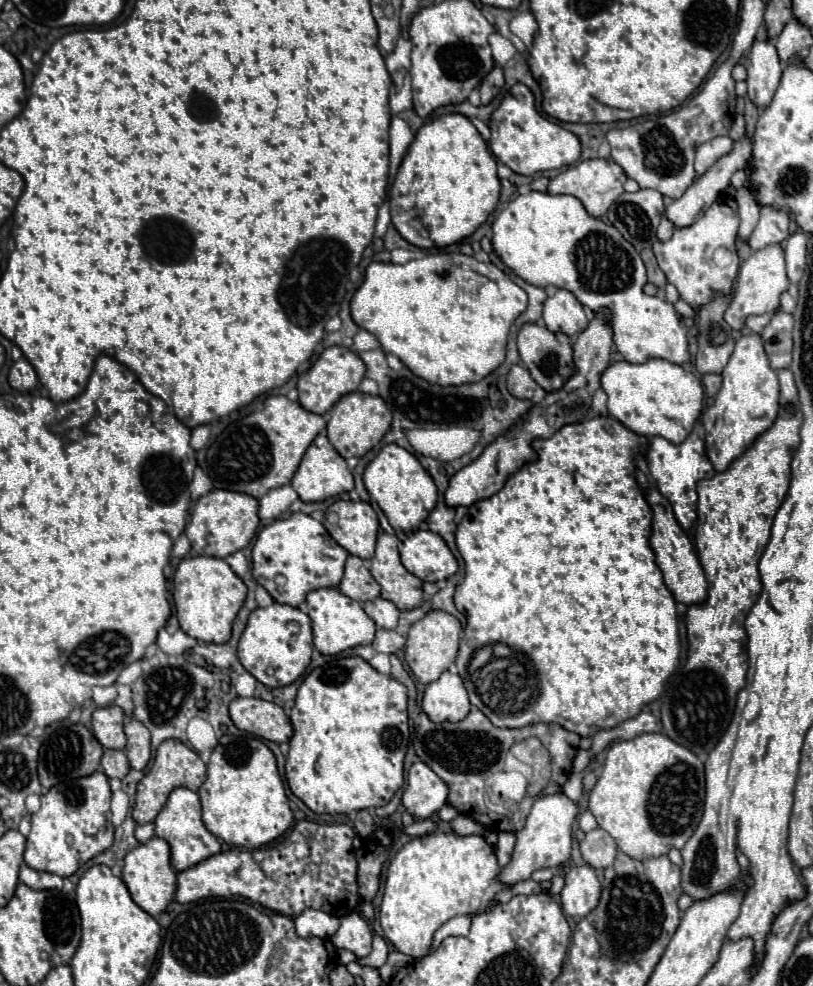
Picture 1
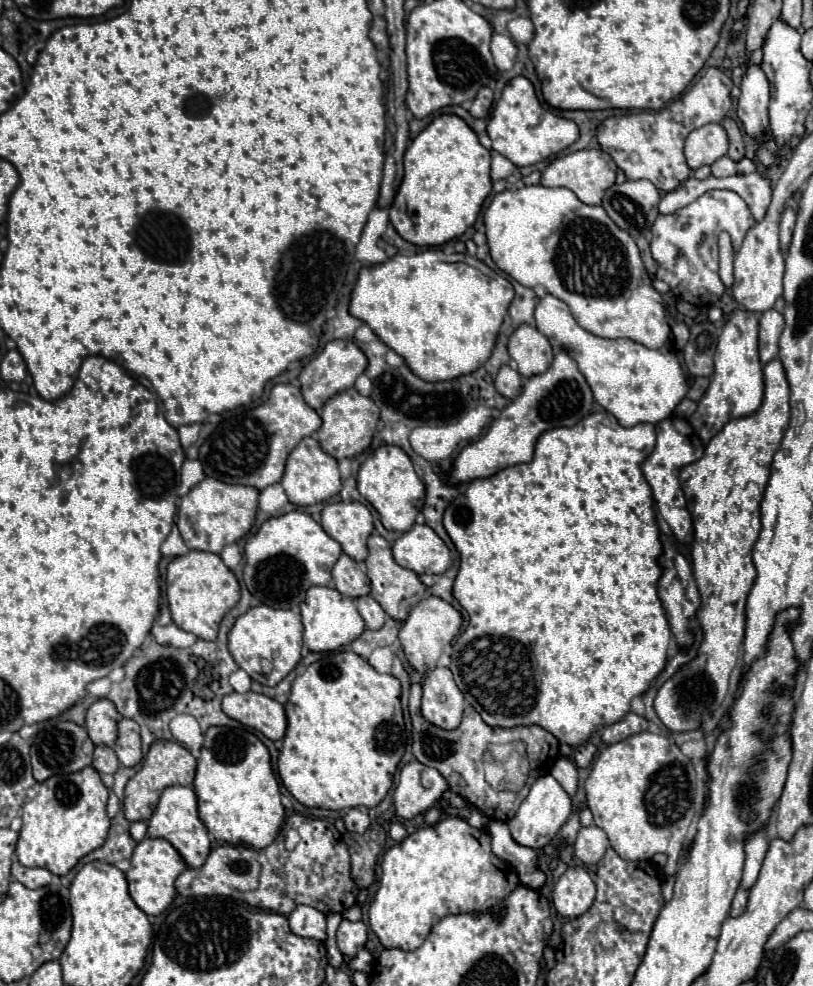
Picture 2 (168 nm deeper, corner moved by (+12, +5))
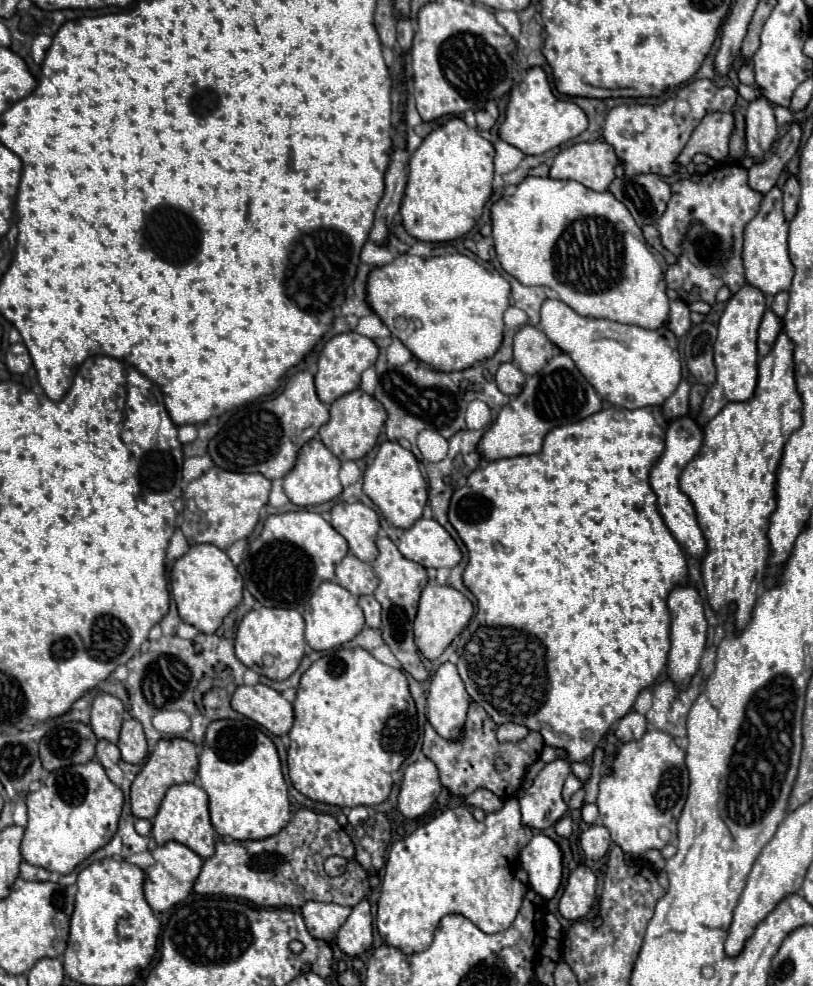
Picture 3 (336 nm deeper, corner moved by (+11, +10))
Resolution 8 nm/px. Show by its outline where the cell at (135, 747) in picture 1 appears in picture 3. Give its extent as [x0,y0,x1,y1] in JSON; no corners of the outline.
[118,718,148,764]

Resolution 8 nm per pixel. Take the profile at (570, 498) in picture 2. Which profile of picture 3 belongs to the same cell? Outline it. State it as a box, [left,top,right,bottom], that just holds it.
[448,406,688,828]

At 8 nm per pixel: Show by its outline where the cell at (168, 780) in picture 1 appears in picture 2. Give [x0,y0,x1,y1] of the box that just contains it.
[125,741,195,821]

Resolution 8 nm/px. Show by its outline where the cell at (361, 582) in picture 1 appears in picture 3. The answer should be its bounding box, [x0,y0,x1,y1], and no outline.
[336,554,378,596]

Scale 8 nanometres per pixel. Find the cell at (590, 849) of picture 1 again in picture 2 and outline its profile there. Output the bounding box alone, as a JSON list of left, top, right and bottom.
[573,825,609,865]

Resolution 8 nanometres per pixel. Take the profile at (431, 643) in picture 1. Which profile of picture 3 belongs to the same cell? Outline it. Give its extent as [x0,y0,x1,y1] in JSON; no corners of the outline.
[414,584,474,660]

